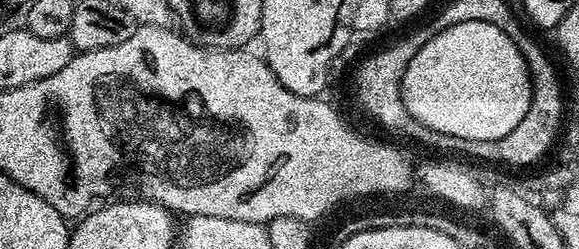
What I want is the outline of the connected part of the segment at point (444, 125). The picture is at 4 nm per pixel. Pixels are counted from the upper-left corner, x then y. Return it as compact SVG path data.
M457 22L440 27L435 36L429 38L429 42L425 42L425 46L421 46L421 50L417 50L417 54L413 54L413 58L403 75L403 81L399 83L398 91L402 92L403 101L409 110L409 114L413 114L413 118L417 118L417 122L429 126L429 130L437 130L443 136L467 140L497 140L503 138L510 131L513 131L525 117L531 102L530 74L527 72L527 63L523 61L521 50L517 50L513 38L509 38L509 34L505 34L505 30L501 30L489 22Z

